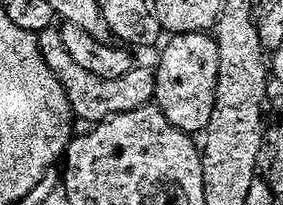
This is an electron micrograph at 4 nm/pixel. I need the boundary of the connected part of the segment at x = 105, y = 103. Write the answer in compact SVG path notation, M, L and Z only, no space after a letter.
M52 26L37 33L39 37L39 49L41 56L45 58L45 66L53 70L57 82L65 90L65 98L69 98L69 106L76 117L87 122L107 120L110 116L125 114L129 110L137 110L137 106L145 106L152 103L155 95L155 74L150 67L139 68L132 66L128 72L117 78L98 77L90 73L84 67L69 56L62 41L62 34L58 27Z

